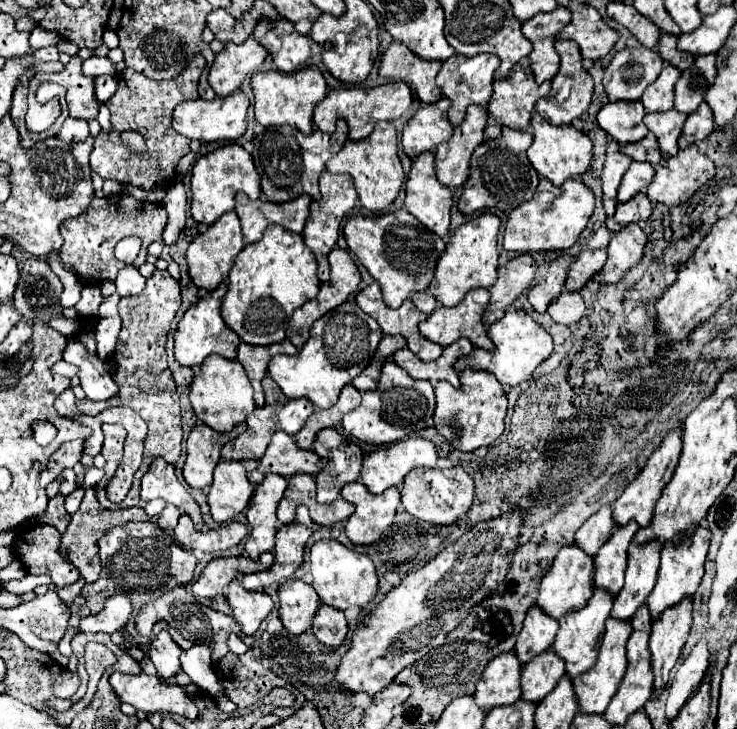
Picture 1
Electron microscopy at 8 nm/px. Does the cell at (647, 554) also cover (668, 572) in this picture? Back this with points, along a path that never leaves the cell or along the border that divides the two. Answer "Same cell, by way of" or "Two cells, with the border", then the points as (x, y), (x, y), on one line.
Two cells, with the border (646, 604), (646, 600), (649, 598), (657, 582), (661, 547)

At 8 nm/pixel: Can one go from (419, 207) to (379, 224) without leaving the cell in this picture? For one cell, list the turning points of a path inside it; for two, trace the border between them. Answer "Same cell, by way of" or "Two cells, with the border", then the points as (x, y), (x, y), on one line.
Two cells, with the border (404, 208), (413, 217), (421, 221), (427, 229), (445, 239)

